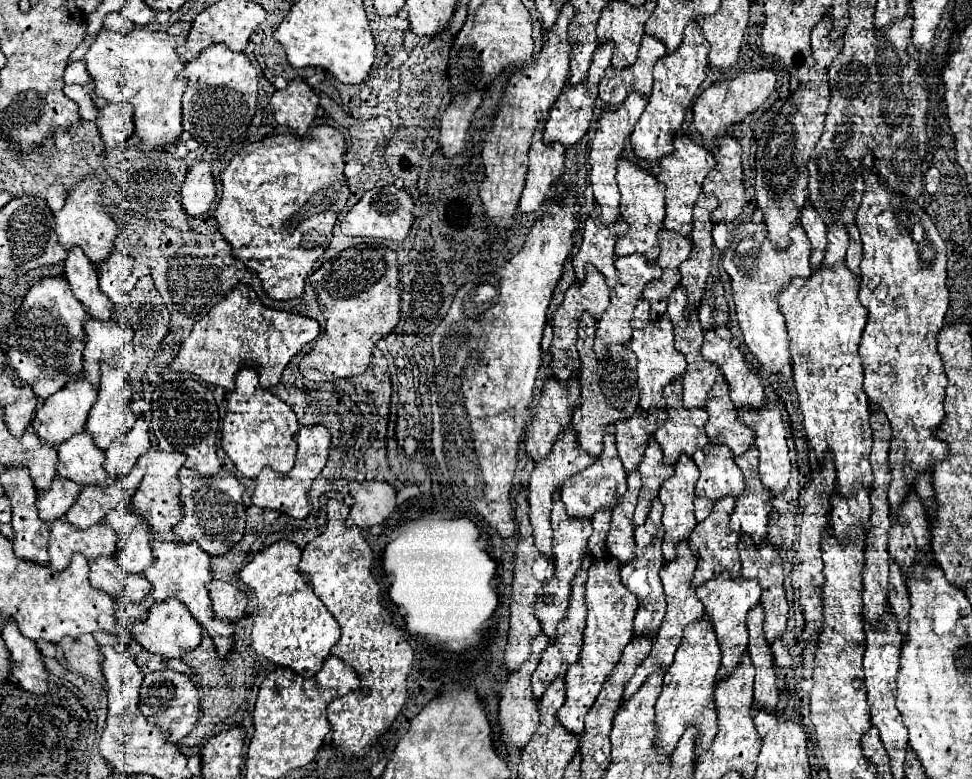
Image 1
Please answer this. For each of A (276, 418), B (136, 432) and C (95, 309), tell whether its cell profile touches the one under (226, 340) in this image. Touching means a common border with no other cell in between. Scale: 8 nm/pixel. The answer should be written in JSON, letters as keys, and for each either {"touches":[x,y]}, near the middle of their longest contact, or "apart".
{"A":{"touches":[256,374]},"B":"apart","C":"apart"}

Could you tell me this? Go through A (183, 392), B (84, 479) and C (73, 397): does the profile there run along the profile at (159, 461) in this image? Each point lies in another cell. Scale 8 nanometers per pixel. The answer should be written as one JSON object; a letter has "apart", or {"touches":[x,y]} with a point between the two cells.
{"A":{"touches":[174,450]},"B":"apart","C":"apart"}

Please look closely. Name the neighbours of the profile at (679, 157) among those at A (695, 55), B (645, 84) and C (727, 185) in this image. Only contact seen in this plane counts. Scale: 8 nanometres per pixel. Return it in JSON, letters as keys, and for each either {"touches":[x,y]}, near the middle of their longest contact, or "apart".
{"A":{"touches":[673,148]},"B":"apart","C":{"touches":[710,171]}}

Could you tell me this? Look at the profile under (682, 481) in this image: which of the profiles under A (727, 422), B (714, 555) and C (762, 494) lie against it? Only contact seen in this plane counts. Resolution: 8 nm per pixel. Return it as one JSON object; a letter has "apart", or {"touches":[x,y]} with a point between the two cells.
{"A":"apart","B":{"touches":[692,530]},"C":"apart"}

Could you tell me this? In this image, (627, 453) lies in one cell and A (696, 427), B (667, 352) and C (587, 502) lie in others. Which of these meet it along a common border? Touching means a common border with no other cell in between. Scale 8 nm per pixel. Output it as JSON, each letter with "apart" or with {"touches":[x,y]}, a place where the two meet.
{"A":{"touches":[662,423]},"B":{"touches":[650,407]},"C":{"touches":[617,450]}}

